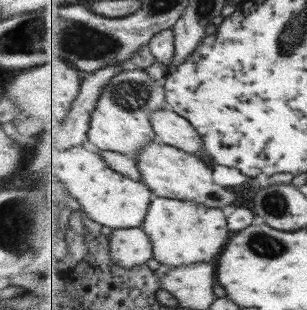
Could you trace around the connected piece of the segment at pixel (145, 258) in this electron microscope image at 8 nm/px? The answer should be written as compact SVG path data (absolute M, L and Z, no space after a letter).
M142 227L112 229L109 237L113 261L123 268L137 268L154 258L153 242Z

